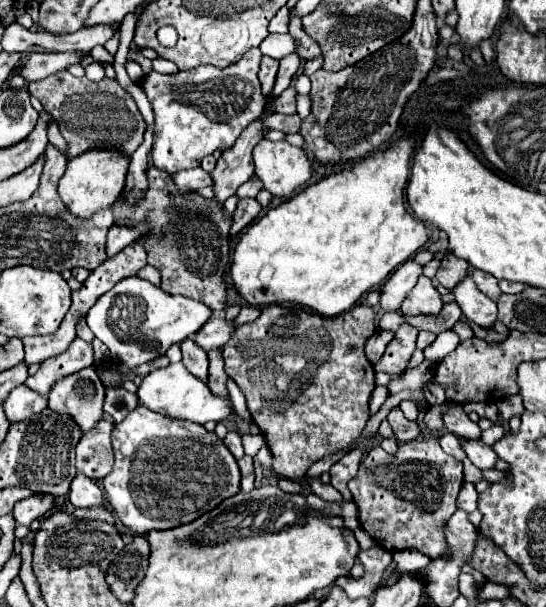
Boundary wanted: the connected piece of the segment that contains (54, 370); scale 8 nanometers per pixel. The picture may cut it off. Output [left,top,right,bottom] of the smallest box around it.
[25,338,93,396]

